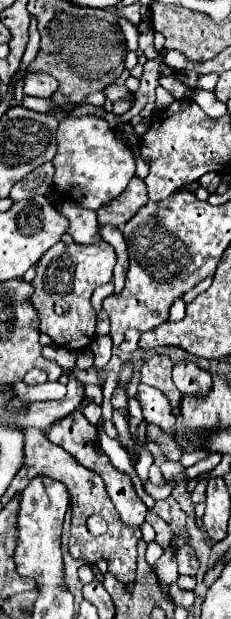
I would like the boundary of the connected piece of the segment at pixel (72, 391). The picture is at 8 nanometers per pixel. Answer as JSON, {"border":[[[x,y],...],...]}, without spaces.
{"border":[[[70,380],[68,386],[68,394],[62,400],[44,400],[44,402],[36,402],[28,406],[28,414],[20,416],[20,420],[16,420],[16,424],[20,426],[34,426],[42,432],[48,430],[48,426],[52,426],[54,420],[60,420],[64,416],[68,416],[70,412],[74,412],[84,396],[84,386],[78,380]]]}

